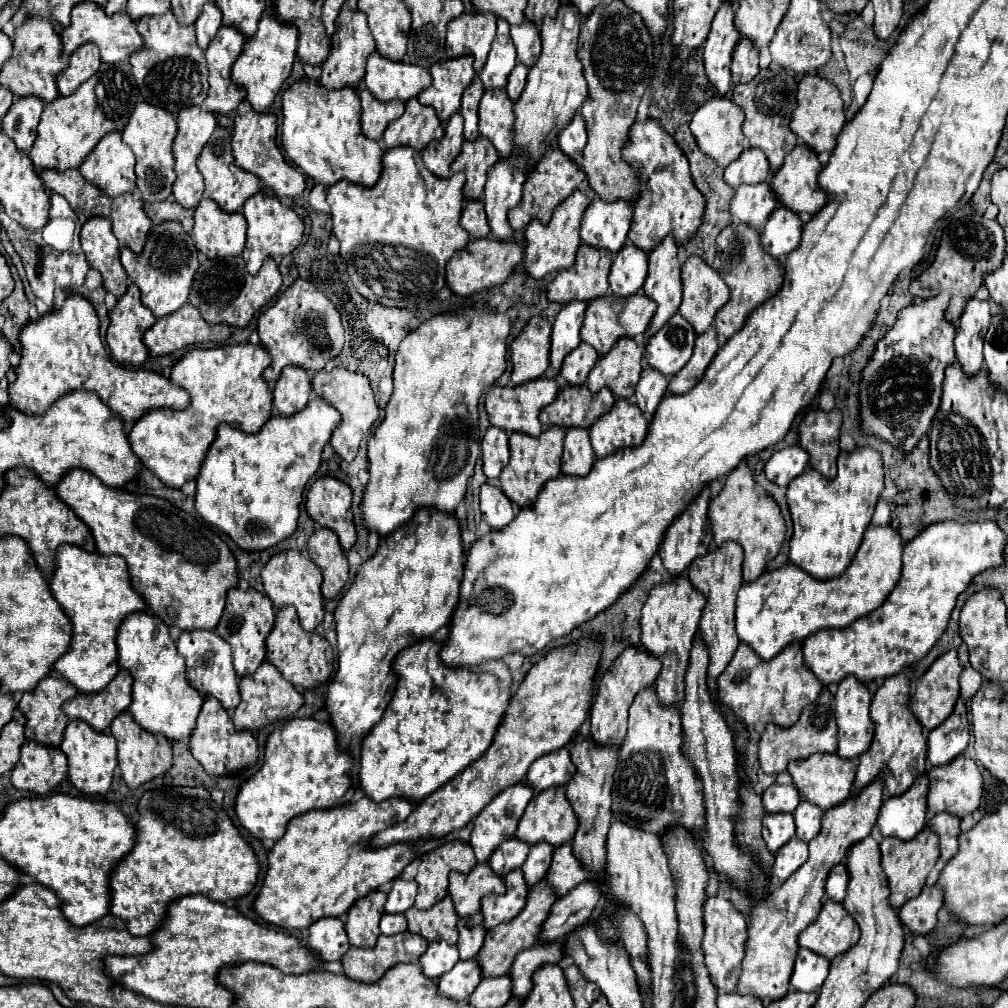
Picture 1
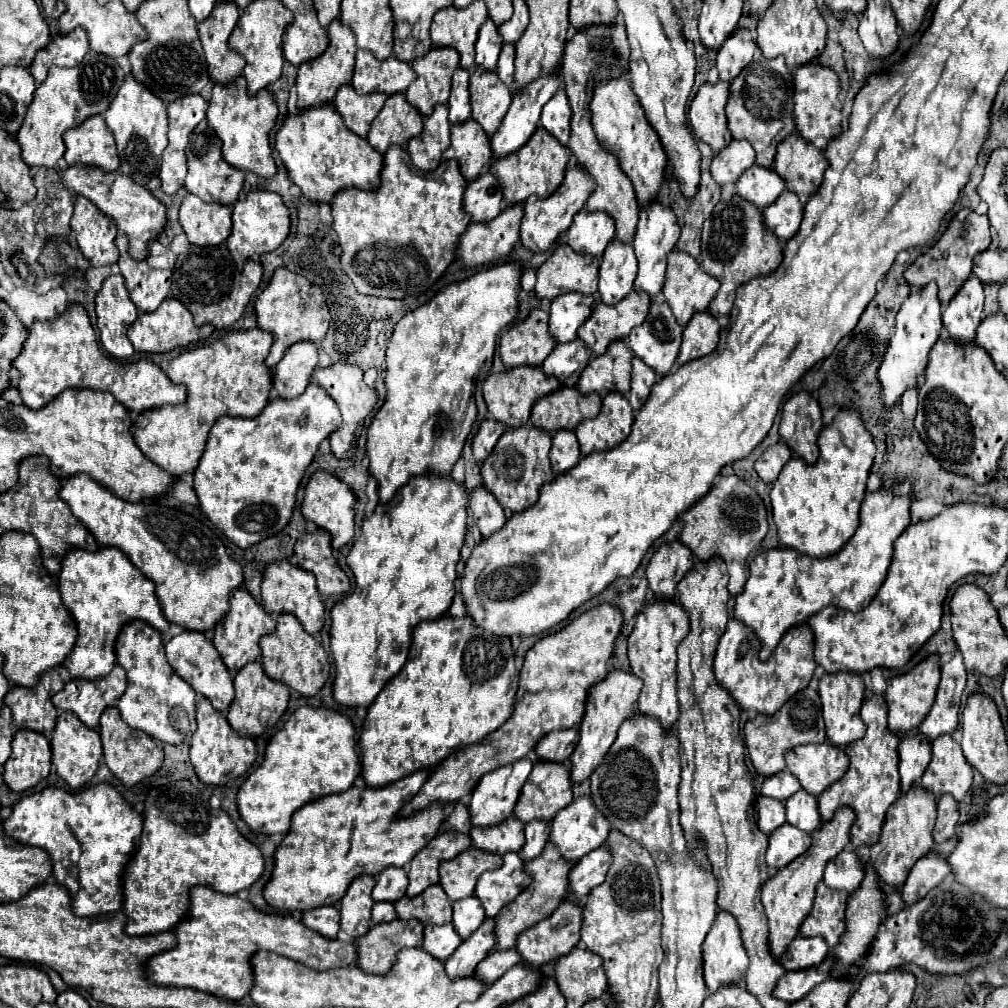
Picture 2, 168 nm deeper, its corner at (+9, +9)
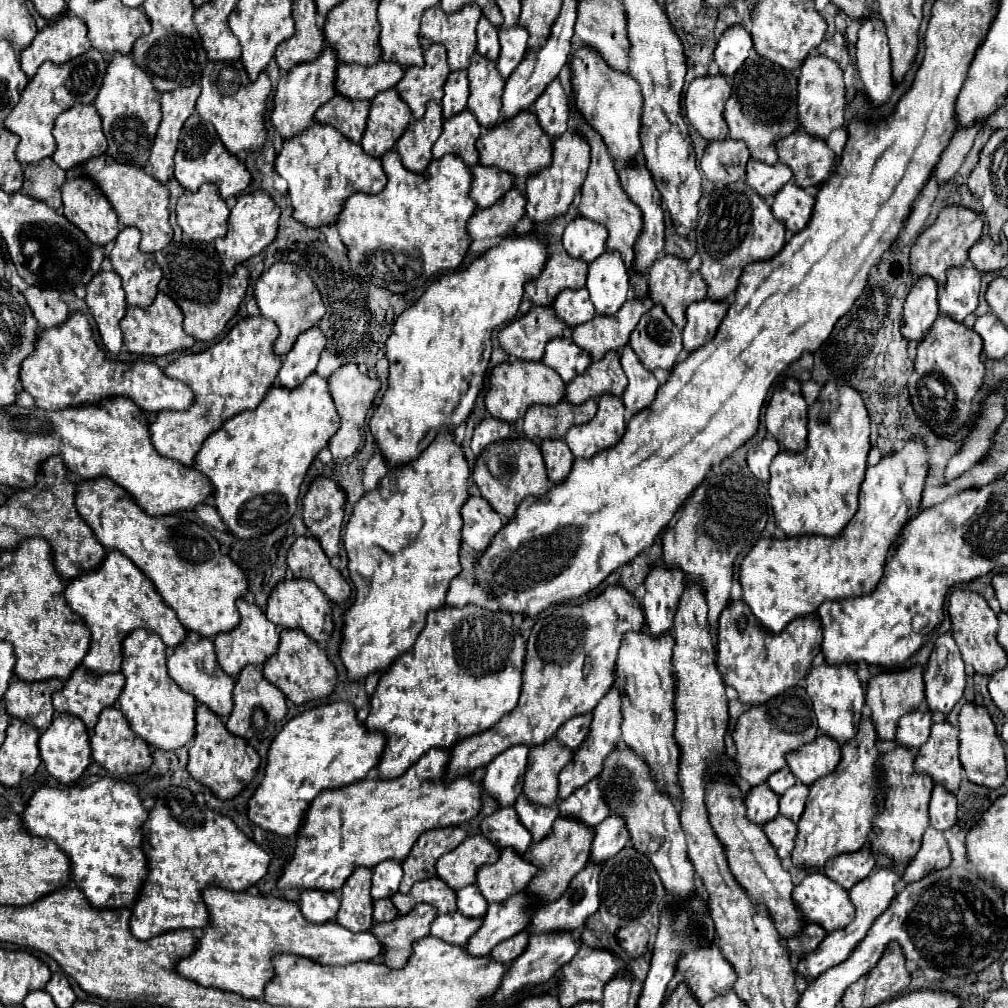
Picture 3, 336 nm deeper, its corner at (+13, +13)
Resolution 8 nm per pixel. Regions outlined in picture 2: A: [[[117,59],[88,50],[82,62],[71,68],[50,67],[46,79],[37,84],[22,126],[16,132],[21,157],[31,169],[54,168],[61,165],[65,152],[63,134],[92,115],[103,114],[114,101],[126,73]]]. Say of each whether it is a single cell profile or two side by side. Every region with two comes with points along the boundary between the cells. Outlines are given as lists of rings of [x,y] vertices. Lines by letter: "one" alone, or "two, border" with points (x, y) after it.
A: one

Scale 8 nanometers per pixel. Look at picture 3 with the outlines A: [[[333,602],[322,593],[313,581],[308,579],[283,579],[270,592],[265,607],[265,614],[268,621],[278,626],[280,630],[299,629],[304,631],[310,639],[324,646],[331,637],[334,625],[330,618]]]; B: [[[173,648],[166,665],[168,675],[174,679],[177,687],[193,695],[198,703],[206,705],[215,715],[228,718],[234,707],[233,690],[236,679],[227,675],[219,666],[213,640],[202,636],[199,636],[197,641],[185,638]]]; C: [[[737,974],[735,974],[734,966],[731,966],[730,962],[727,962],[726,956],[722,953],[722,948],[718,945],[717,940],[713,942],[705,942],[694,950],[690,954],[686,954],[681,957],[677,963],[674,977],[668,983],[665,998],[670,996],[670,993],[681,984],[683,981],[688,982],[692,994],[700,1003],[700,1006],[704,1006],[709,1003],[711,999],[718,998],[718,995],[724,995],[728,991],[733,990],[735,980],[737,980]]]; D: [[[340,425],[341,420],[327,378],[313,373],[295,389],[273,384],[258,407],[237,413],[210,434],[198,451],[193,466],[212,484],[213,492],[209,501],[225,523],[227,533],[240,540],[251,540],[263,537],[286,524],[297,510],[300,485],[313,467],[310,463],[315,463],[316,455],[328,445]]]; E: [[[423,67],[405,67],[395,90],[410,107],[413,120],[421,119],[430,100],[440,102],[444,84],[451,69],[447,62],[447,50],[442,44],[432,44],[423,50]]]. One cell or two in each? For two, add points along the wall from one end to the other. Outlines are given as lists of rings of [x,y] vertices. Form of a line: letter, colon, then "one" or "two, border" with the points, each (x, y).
A: one
B: one
C: one
D: one
E: one

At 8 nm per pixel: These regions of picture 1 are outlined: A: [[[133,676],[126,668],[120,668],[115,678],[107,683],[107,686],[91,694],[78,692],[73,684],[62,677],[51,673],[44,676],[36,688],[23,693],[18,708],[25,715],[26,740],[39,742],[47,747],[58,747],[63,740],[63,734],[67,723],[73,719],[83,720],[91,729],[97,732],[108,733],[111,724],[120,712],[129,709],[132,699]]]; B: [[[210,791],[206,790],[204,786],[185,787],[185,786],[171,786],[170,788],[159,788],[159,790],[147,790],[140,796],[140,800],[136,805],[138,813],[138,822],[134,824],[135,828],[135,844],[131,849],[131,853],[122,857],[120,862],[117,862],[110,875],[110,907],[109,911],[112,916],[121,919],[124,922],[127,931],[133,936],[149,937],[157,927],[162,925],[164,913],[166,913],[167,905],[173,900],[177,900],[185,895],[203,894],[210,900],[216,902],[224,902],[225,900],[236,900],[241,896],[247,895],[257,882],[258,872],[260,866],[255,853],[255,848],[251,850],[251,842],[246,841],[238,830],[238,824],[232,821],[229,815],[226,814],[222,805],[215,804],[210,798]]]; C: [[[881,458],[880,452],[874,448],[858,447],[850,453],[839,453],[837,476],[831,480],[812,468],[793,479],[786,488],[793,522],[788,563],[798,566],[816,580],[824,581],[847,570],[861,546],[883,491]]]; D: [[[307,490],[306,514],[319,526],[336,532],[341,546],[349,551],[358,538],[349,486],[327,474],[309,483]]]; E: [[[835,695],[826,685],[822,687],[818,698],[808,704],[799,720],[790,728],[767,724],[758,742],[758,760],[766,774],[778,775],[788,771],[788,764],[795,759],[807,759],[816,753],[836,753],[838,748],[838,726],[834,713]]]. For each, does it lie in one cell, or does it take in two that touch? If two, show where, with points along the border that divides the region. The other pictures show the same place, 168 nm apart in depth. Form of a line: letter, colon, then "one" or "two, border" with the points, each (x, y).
A: two, border (78, 693), (61, 705), (61, 710), (70, 720)
B: one
C: one
D: one
E: one

